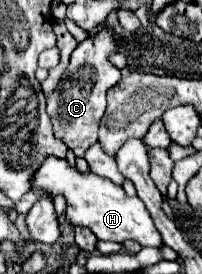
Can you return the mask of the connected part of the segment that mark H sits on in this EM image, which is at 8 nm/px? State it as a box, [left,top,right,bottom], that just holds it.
[30,156,162,246]

